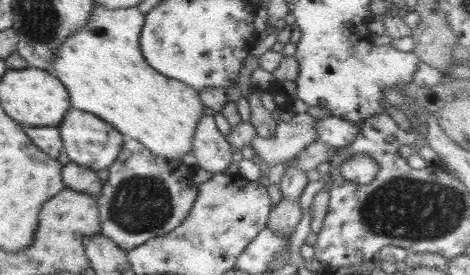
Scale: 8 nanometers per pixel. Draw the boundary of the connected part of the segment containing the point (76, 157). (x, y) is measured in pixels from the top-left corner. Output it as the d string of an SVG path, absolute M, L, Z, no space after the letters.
M71 107L58 127L63 151L68 154L68 159L80 167L94 171L110 168L123 148L123 135L114 129L113 125L106 123L97 114L88 113L81 109Z

